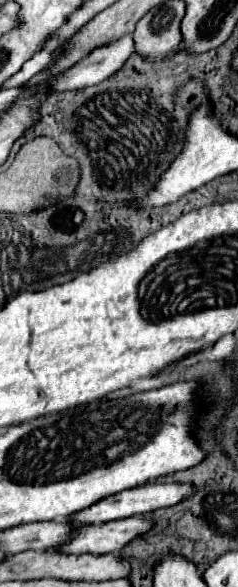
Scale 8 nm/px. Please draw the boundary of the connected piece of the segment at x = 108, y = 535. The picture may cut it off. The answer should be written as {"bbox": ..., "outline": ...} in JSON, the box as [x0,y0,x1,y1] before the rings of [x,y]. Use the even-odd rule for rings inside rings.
{"bbox":[55,515,151,553],"outline":[[[135,515],[129,519],[119,521],[107,521],[103,525],[83,525],[63,549],[55,549],[61,553],[113,553],[119,551],[123,545],[127,545],[133,537],[139,533],[145,533],[151,529],[151,521],[147,521],[143,515]]]}

